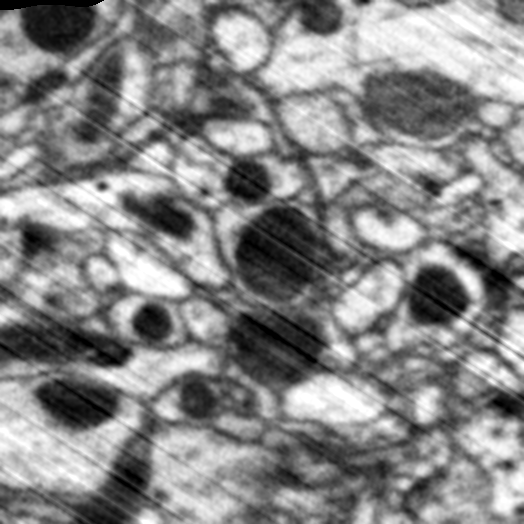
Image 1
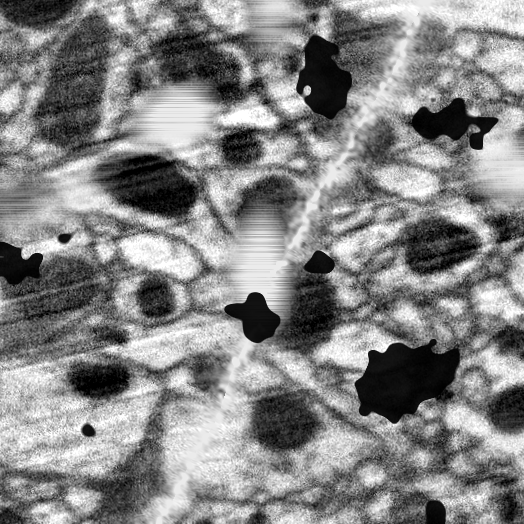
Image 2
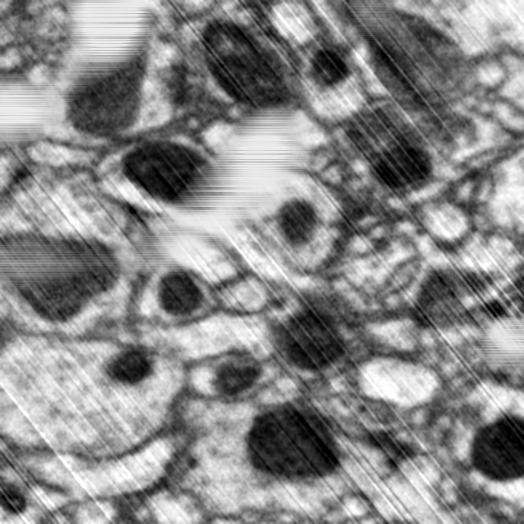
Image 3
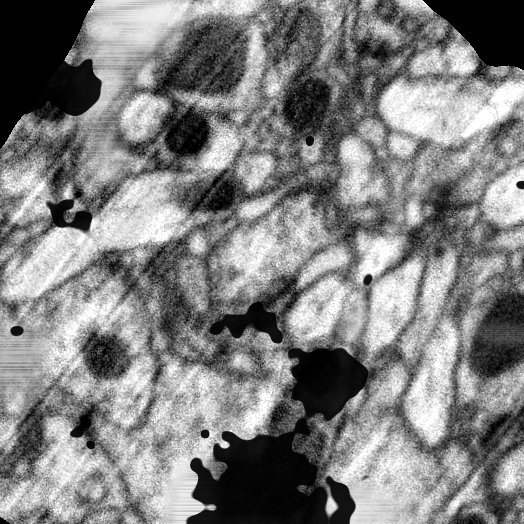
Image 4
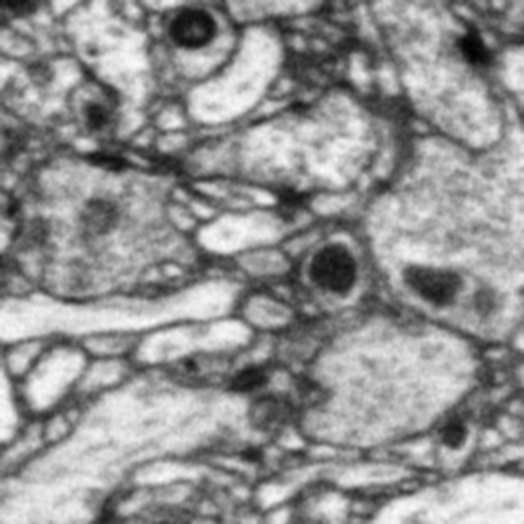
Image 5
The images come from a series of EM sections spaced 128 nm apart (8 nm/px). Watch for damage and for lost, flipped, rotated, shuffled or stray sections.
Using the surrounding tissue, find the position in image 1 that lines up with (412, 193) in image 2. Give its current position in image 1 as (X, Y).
(415, 253)

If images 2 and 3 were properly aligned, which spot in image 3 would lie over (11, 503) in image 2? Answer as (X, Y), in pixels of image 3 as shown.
(8, 481)

